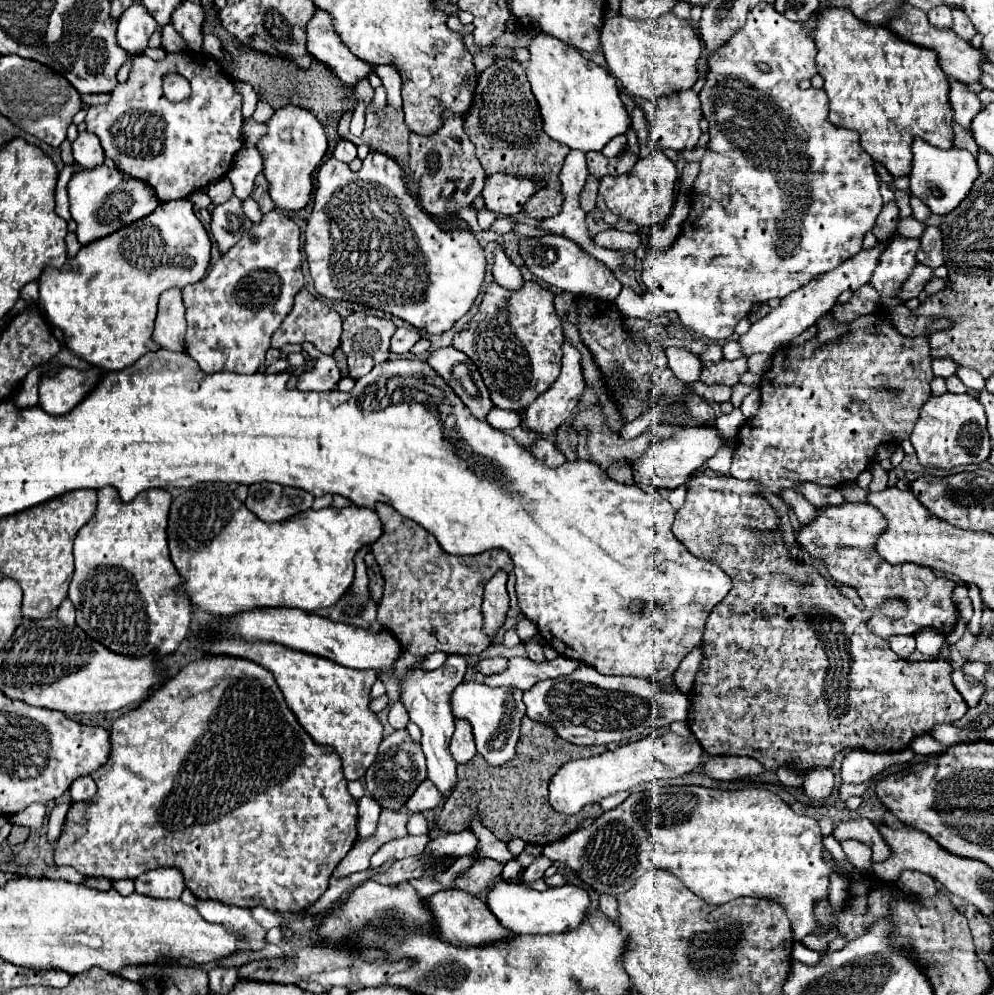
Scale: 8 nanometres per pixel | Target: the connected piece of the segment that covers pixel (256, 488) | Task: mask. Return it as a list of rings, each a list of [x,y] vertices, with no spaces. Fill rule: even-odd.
[[[252,484],[248,488],[246,506],[264,522],[278,522],[292,518],[312,506],[314,496],[306,490],[280,484]]]

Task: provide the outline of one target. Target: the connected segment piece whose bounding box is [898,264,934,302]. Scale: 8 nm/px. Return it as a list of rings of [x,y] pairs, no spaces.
[[[918,264],[918,266],[914,268],[914,272],[910,274],[910,278],[904,282],[904,286],[902,286],[902,290],[900,290],[898,296],[900,296],[904,302],[910,300],[910,298],[916,298],[932,278],[934,278],[934,270],[922,266],[922,264]]]

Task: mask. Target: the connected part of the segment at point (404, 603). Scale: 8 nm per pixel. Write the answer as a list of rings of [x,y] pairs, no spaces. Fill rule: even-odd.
[[[382,502],[374,510],[380,516],[384,532],[372,544],[372,554],[386,580],[378,606],[378,622],[398,638],[404,650],[416,656],[432,652],[482,654],[490,646],[482,628],[482,590],[498,568],[512,568],[510,556],[502,548],[492,548],[478,556],[450,556],[418,522],[404,518]]]

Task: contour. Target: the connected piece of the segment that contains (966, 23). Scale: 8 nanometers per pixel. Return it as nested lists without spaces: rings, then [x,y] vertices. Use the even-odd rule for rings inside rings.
[[[954,8],[952,12],[954,12],[954,26],[952,26],[952,30],[964,40],[972,40],[974,34],[976,34],[976,28],[974,28],[974,24],[970,24],[970,18],[966,16],[966,12],[962,12],[962,8]]]

